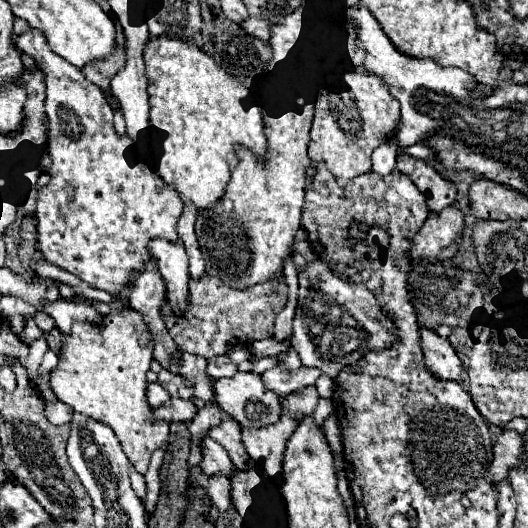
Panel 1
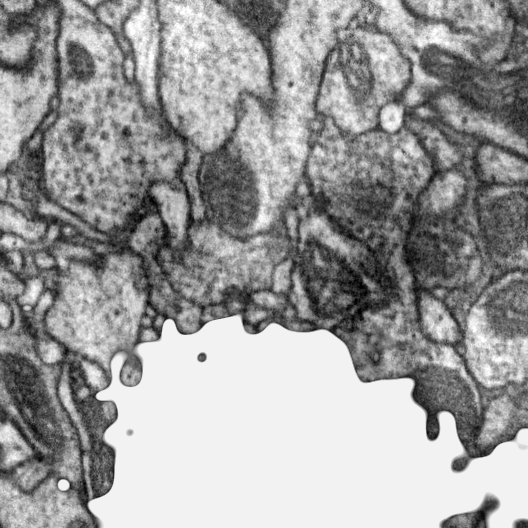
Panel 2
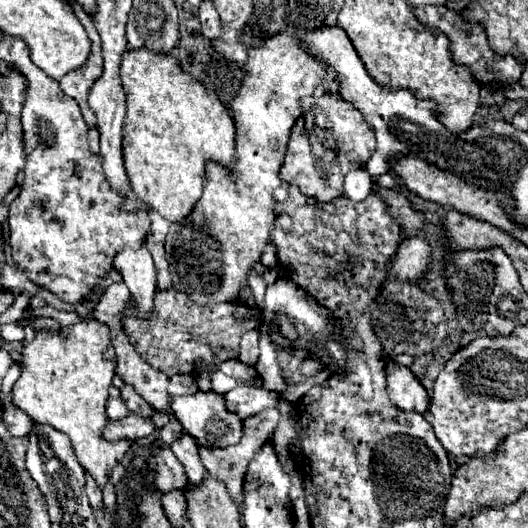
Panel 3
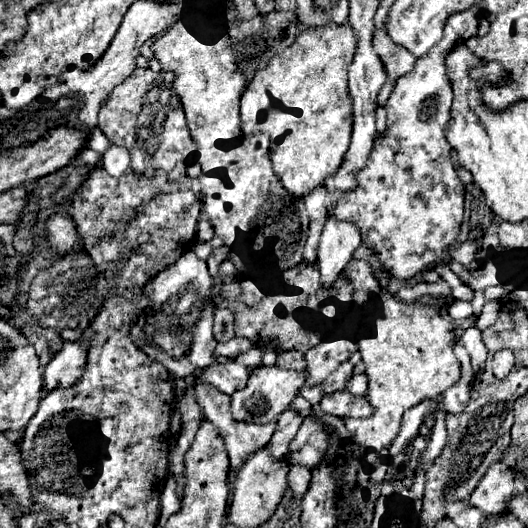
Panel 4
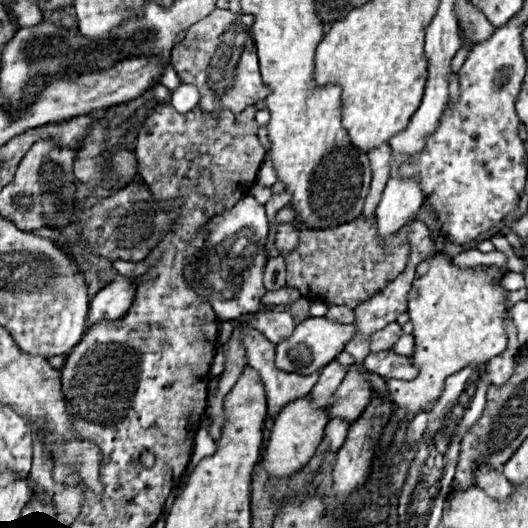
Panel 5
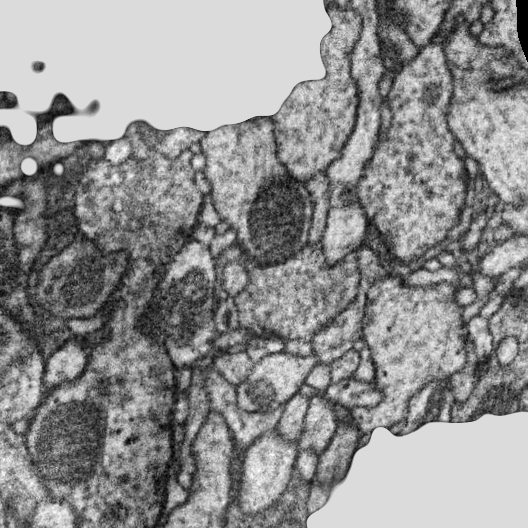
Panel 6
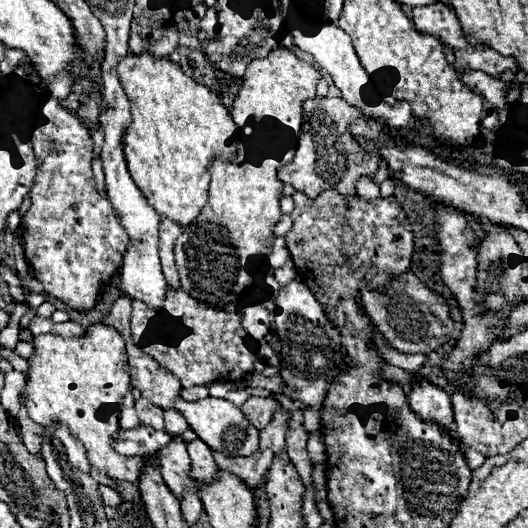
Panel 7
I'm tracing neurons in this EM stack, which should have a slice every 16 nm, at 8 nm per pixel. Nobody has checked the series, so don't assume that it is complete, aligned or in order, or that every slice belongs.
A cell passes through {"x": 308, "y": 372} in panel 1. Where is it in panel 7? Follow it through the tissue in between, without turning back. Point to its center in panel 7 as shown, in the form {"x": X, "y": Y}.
{"x": 259, "y": 410}

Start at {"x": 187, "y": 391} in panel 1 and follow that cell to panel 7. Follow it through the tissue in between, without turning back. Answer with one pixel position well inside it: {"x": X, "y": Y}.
{"x": 149, "y": 415}

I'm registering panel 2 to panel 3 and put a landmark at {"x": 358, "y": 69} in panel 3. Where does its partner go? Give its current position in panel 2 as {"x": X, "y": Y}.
{"x": 394, "y": 1}

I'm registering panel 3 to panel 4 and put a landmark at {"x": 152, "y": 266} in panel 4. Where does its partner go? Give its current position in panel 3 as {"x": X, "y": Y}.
{"x": 320, "y": 291}

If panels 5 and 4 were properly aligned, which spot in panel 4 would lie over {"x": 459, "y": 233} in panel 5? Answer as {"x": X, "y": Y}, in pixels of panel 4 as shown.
{"x": 402, "y": 267}

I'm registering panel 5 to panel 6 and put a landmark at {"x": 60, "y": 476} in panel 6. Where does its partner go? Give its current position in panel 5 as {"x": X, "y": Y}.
{"x": 92, "y": 416}

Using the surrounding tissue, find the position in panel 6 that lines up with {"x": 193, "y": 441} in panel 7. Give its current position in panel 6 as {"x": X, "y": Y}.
{"x": 302, "y": 396}

